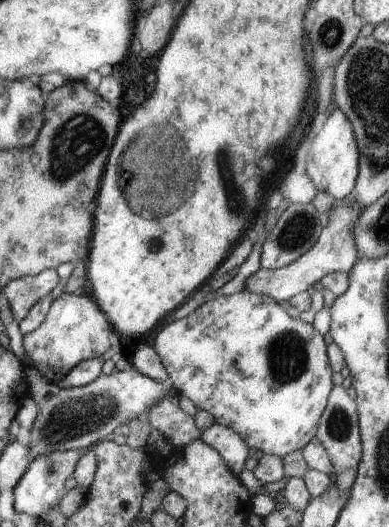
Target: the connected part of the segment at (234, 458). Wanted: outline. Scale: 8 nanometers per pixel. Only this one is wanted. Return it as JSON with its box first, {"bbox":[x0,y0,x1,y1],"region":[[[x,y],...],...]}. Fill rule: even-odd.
{"bbox":[201,422,250,476],"region":[[[215,422],[202,432],[201,439],[211,448],[218,450],[235,476],[244,471],[244,463],[249,456],[250,448],[234,428]]]}

